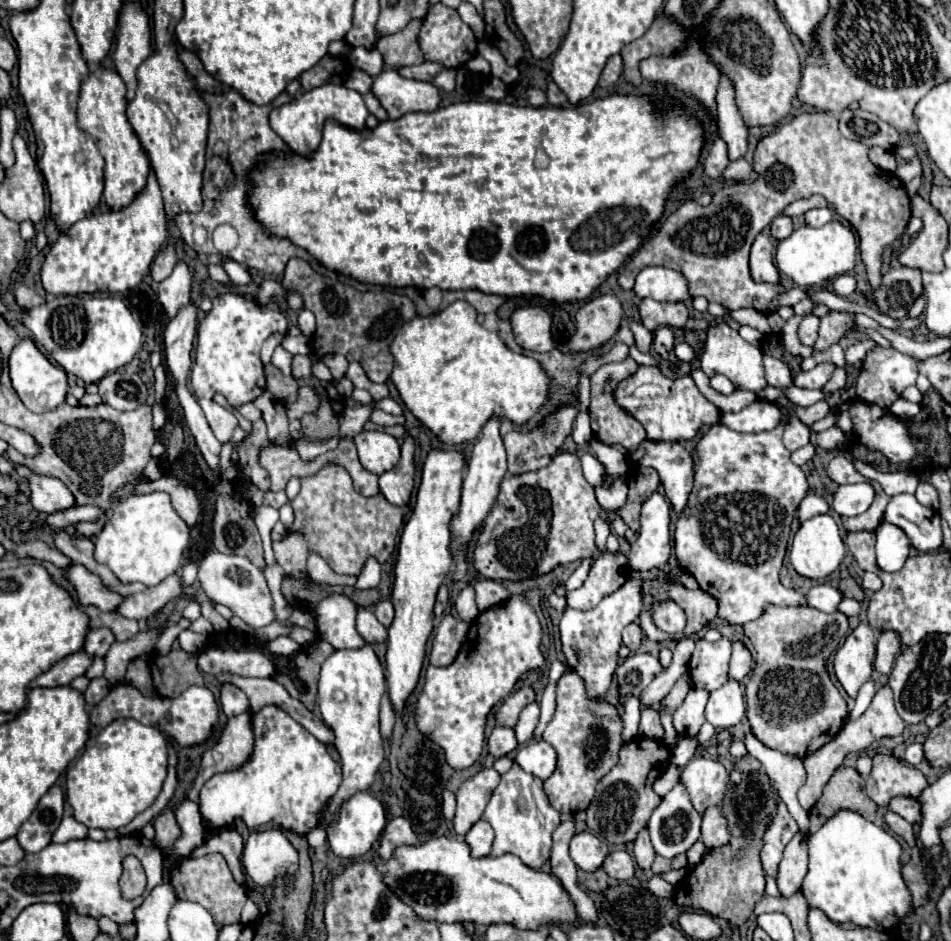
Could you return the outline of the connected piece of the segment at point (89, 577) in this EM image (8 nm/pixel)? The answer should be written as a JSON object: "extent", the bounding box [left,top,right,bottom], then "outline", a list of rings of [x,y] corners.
{"extent":[62,564,122,612],"outline":[[[70,564],[62,572],[64,572],[64,578],[74,586],[82,606],[96,606],[104,612],[110,612],[110,610],[116,610],[116,606],[122,602],[118,594],[106,590],[102,580],[96,574],[88,572],[82,564]]]}

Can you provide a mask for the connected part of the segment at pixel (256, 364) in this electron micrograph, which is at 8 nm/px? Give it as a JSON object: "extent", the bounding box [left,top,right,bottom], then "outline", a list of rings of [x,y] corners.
{"extent":[190,292,288,408],"outline":[[[224,292],[212,298],[212,310],[198,322],[196,358],[190,374],[190,384],[198,398],[212,398],[214,394],[226,396],[226,400],[238,408],[240,404],[256,400],[266,388],[264,366],[260,360],[260,348],[272,334],[288,332],[288,320],[280,310],[270,310],[254,300],[236,292]]]}

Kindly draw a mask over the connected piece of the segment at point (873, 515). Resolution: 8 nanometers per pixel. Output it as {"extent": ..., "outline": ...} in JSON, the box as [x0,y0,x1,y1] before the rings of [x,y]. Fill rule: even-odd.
{"extent":[844,478,890,532],"outline":[[[868,478],[868,484],[872,484],[872,488],[876,490],[876,498],[872,502],[872,508],[868,508],[864,514],[860,516],[854,516],[854,518],[844,518],[844,528],[848,532],[860,532],[860,530],[876,530],[878,524],[882,522],[884,518],[884,510],[886,510],[886,504],[890,502],[890,496],[882,490],[882,486],[876,482],[876,480],[870,480]]]}

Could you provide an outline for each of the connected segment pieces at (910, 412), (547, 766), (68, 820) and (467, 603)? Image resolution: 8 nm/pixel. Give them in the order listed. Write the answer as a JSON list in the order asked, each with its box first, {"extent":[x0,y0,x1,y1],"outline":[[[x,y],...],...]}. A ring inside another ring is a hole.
[{"extent":[890,398,921,419],"outline":[[[904,398],[896,400],[892,406],[890,406],[890,412],[894,416],[898,416],[900,419],[911,419],[915,417],[921,410],[920,404],[912,403]]]},{"extent":[514,740,556,780],"outline":[[[544,740],[524,744],[524,746],[518,750],[518,754],[516,754],[514,760],[516,760],[516,764],[518,764],[524,772],[528,772],[528,774],[532,774],[532,776],[536,776],[536,778],[540,778],[540,780],[550,778],[552,772],[556,770],[556,752],[554,752],[554,748],[552,748],[548,742],[544,742]]]},{"extent":[52,816,88,842],"outline":[[[66,816],[62,824],[58,826],[58,830],[54,832],[52,842],[68,842],[74,838],[86,838],[86,834],[88,834],[88,828],[84,824],[76,822],[74,816]]]},{"extent":[454,586,478,622],"outline":[[[472,586],[462,588],[454,606],[456,606],[456,610],[458,610],[458,614],[464,622],[472,622],[478,616],[478,608],[476,608],[476,602],[474,602],[474,588]]]}]

